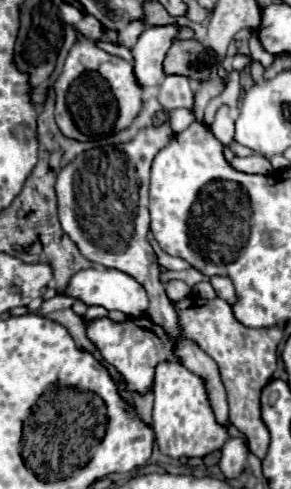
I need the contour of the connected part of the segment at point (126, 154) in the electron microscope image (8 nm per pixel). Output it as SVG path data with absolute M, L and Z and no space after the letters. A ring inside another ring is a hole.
M166 120L160 126L142 128L136 134L136 138L130 142L104 146L104 148L92 148L76 156L58 174L58 180L56 180L60 226L76 242L84 258L88 258L94 264L102 264L106 268L126 272L144 286L150 298L150 308L146 312L148 318L172 338L176 358L190 372L204 376L208 398L212 400L212 410L216 412L216 420L220 420L220 424L230 424L226 392L220 380L218 366L204 350L200 350L196 342L182 336L178 312L174 310L172 302L166 296L164 284L160 282L158 258L146 238L150 232L150 212L148 212L150 166L152 166L154 156L170 142L172 136L174 132L170 128L170 120Z

